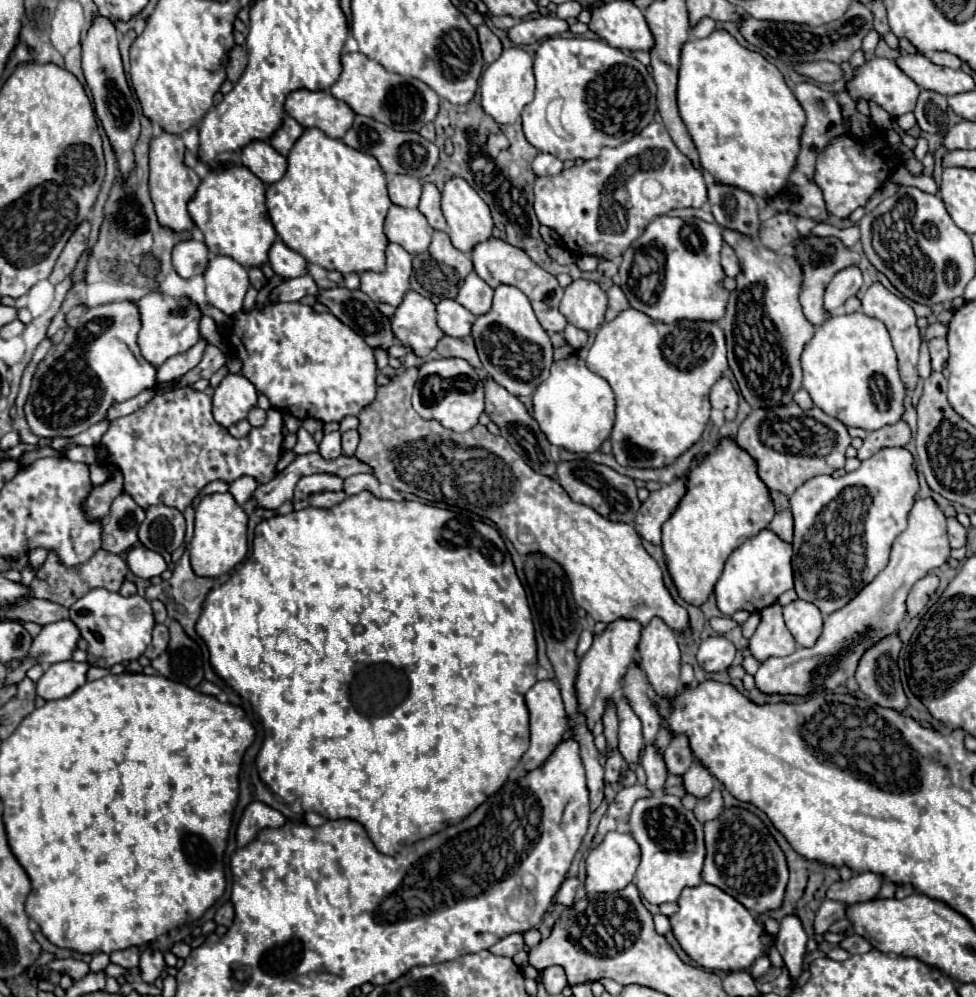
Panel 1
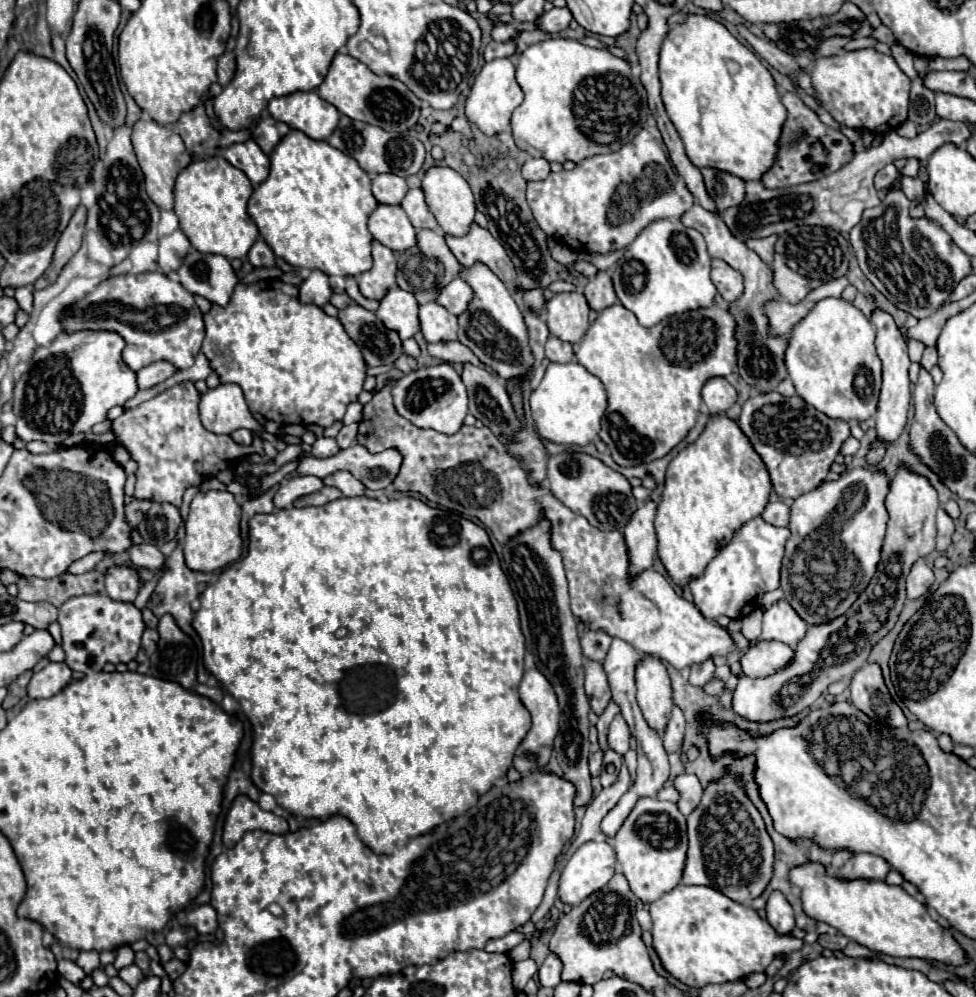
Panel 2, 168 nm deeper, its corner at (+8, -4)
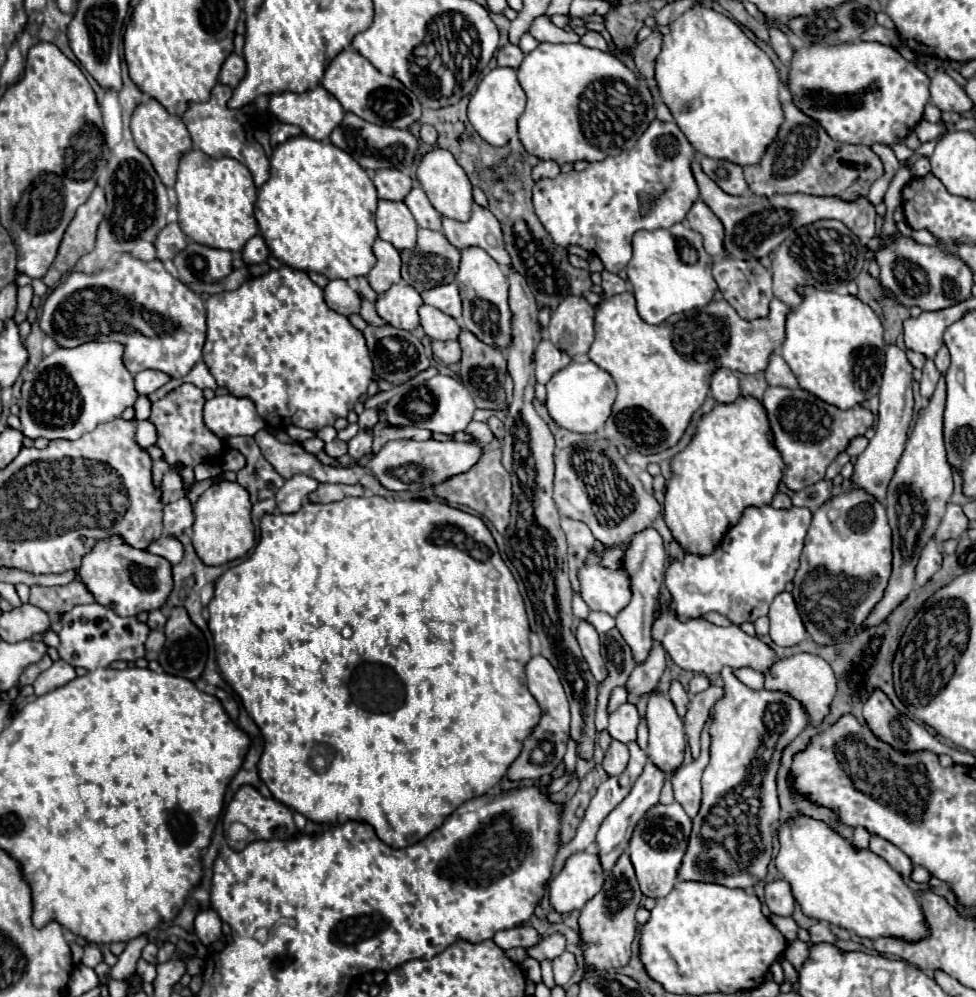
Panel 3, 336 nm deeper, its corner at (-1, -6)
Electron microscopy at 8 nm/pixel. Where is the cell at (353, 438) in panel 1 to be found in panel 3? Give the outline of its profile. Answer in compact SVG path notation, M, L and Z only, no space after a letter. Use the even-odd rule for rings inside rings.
M378 405L376 409L364 409L360 415L358 415L358 425L360 425L360 431L364 429L372 429L378 421L380 421L380 411L382 411L384 405Z

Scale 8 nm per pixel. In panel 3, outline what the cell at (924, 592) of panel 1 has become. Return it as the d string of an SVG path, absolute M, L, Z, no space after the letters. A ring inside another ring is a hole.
M934 539L926 543L926 547L920 553L920 561L916 565L916 585L924 585L942 565L942 553L938 551L938 545Z

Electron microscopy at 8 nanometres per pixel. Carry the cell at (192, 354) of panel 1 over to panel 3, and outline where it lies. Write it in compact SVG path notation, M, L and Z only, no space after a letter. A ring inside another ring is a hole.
M140 371L134 375L134 383L136 383L136 391L138 395L150 395L152 391L160 389L164 383L168 383L168 375L164 375L162 371Z

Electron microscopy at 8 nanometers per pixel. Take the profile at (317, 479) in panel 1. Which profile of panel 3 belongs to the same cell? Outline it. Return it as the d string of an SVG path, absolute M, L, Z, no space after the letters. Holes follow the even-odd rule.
M292 475L284 481L284 485L276 493L276 505L280 513L296 513L300 509L300 501L316 491L318 481L308 475Z

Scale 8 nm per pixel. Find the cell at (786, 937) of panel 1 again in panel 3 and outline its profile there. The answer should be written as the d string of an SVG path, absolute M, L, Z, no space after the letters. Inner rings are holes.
M772 881L766 883L764 887L764 897L766 897L766 905L772 913L782 915L782 917L790 917L794 911L794 895L792 889L788 887L786 881Z

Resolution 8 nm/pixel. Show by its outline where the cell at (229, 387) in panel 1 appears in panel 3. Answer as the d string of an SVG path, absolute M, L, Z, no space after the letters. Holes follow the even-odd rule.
M216 395L204 405L204 425L220 441L226 441L232 435L254 435L264 429L264 419L256 415L256 407L250 399Z

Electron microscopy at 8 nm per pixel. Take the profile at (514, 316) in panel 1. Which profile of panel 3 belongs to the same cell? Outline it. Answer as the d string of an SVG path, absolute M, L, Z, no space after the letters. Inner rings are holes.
M466 247L460 251L460 267L456 283L462 297L462 327L468 327L480 341L506 349L510 343L510 307L508 307L508 279L502 267L480 247Z

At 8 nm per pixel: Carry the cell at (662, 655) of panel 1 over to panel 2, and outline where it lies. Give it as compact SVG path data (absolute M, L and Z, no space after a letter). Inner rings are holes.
M643 655L635 669L637 681L637 703L643 711L647 723L663 731L673 709L671 697L671 679L667 667L655 655Z

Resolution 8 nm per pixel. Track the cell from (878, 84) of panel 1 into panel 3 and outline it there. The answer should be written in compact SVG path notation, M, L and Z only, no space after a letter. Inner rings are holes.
M852 41L836 45L812 43L808 47L794 51L788 73L788 89L792 95L792 103L804 115L818 121L834 141L852 145L874 145L874 143L896 145L904 141L904 137L922 119L924 107L930 101L928 85L930 85L928 75L920 71L914 63L906 61L894 47L868 41Z

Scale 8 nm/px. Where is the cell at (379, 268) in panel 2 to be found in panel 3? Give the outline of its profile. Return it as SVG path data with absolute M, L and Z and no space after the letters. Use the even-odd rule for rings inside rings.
M382 239L374 241L372 251L376 255L376 265L368 273L368 281L376 293L384 293L390 285L400 281L400 253Z

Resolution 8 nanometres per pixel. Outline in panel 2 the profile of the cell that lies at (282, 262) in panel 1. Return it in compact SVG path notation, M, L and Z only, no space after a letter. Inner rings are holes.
M261 237L251 247L247 259L253 263L253 267L275 267L275 255L273 255L271 247Z

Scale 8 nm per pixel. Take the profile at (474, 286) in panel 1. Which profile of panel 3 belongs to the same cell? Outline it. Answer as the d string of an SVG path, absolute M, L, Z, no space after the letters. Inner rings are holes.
M448 283L448 285L438 285L432 289L424 289L422 293L422 301L440 309L442 313L460 319L462 317L462 307L460 307L460 291L456 287L456 283Z

